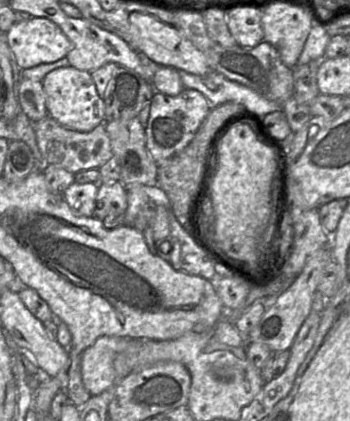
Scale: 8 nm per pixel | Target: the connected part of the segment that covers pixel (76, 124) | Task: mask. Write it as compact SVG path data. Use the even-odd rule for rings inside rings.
M72 66L47 73L41 81L48 115L60 125L79 132L90 132L105 122L105 103L98 95L91 73Z

